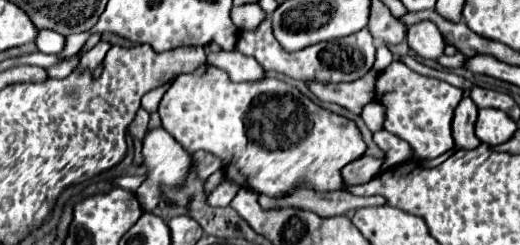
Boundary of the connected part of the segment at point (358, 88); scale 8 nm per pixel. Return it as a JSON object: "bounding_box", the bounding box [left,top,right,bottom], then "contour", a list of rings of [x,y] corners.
{"bounding_box":[305,69,377,115],"contour":[[[371,69],[367,75],[359,77],[357,81],[351,81],[351,83],[311,83],[311,81],[305,81],[305,85],[319,101],[337,103],[337,105],[349,109],[351,113],[359,115],[363,105],[367,105],[375,99],[375,77],[377,77],[377,71]]]}

